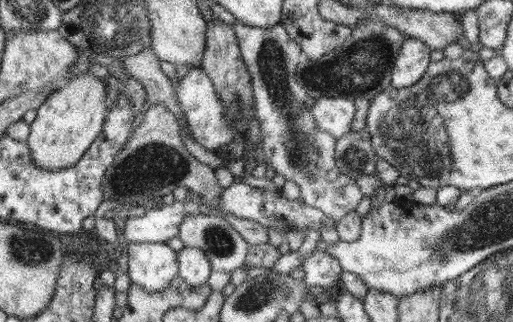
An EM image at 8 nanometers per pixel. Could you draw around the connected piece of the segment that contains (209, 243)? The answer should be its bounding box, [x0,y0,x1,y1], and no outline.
[179,215,250,273]

